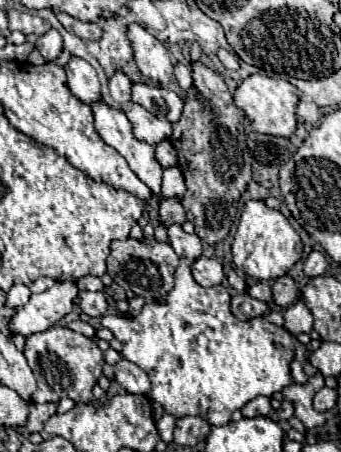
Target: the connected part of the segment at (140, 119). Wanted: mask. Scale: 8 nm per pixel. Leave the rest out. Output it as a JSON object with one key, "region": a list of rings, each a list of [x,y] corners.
{"region":[[[131,105],[125,115],[131,121],[133,133],[139,141],[145,141],[149,145],[157,145],[157,143],[171,137],[171,123],[157,119],[155,115],[151,115],[141,105]]]}

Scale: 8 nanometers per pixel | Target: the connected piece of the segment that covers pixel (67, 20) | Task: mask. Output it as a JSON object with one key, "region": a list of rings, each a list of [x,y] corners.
{"region":[[[57,11],[57,19],[69,33],[75,33],[81,39],[99,39],[101,37],[101,25],[99,23],[89,23],[89,21],[75,19],[75,17],[71,17],[63,11]]]}

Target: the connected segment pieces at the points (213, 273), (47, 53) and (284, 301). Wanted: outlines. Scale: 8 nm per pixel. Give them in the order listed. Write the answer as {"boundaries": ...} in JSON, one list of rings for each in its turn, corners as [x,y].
{"boundaries":[[[[197,259],[191,267],[195,281],[201,287],[213,287],[213,285],[221,285],[221,281],[225,279],[223,275],[223,267],[217,259]]],[[[49,29],[45,35],[39,37],[35,47],[45,57],[45,61],[55,61],[63,51],[63,37],[59,35],[57,29]]],[[[283,275],[273,281],[273,303],[281,309],[289,307],[297,299],[297,287],[295,281],[289,275]]]]}

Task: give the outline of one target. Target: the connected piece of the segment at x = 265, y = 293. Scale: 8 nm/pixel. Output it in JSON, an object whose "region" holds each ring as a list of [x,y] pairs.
{"region":[[[255,281],[247,287],[247,293],[255,299],[261,299],[261,301],[267,301],[271,303],[271,285],[269,281]]]}

